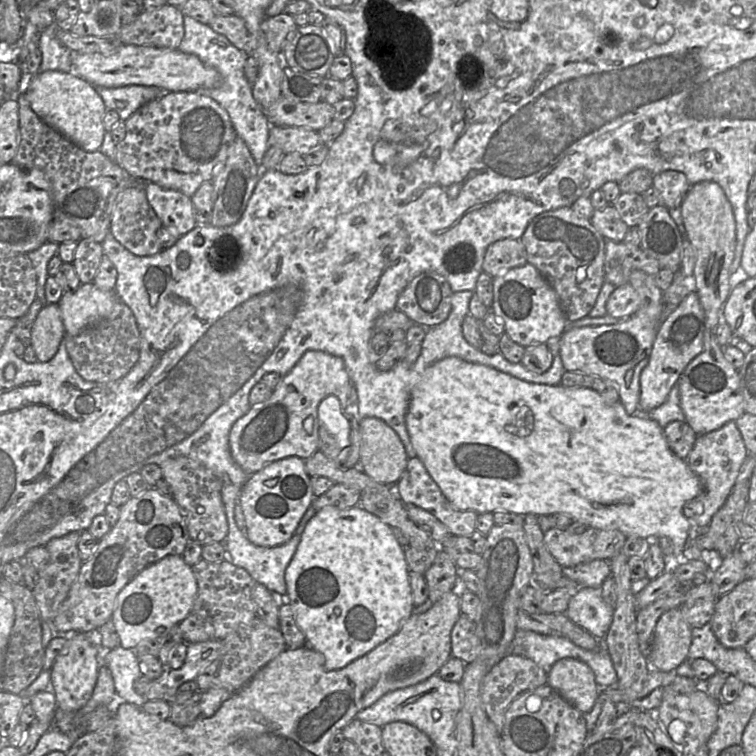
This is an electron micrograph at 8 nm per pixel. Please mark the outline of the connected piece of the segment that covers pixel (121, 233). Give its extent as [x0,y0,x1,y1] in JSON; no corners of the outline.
[110,187,162,256]

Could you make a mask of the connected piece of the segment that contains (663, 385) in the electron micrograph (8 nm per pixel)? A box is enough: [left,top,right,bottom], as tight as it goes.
[639,291,705,412]

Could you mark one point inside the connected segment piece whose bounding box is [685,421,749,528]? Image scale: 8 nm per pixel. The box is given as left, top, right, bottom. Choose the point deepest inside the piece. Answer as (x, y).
(716, 458)

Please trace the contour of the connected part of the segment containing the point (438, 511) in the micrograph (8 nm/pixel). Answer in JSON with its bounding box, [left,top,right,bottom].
[395,456,478,536]

